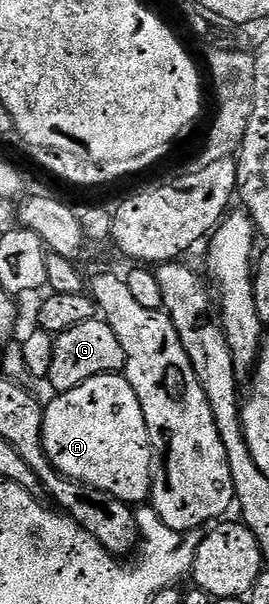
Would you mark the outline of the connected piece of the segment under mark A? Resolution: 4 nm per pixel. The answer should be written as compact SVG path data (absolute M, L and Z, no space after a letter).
M125 373L92 376L92 380L84 380L84 384L80 384L71 390L55 393L53 397L54 399L50 403L48 401L45 403L42 412L42 447L48 456L48 460L58 470L58 473L65 476L65 478L72 479L73 482L83 482L100 492L108 492L113 498L121 502L137 504L137 502L143 501L142 503L145 503L150 497L150 489L154 487L156 455L152 440L148 436L148 424L144 420L144 408L140 408L140 400L136 396L132 384L126 379Z

